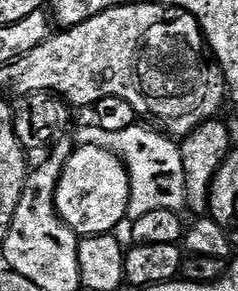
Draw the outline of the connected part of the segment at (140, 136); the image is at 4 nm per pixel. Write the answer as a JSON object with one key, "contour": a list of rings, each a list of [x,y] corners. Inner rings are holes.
{"contour":[[[87,124],[78,130],[75,138],[74,141],[79,146],[93,145],[111,150],[123,161],[131,186],[127,214],[130,221],[138,220],[153,210],[171,210],[178,213],[185,208],[186,178],[180,145],[166,133],[161,134],[143,124],[136,124],[117,132]]]}

